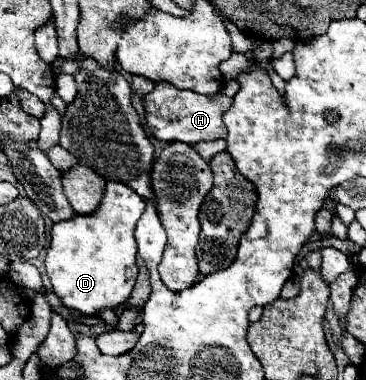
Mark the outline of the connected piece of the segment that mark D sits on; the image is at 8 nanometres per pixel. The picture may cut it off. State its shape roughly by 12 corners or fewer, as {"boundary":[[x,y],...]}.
{"boundary":[[109,181],[55,223],[47,275],[85,317],[129,301],[145,199]]}

